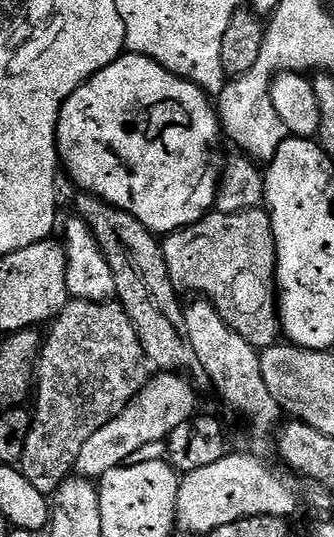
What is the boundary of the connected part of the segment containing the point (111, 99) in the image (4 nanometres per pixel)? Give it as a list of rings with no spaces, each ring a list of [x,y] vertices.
[[[124,53],[93,78],[86,79],[63,102],[55,130],[62,170],[71,174],[80,192],[95,195],[137,217],[156,236],[172,235],[211,214],[219,192],[221,126],[217,107],[210,102],[214,103],[196,83],[175,75],[157,60]]]

